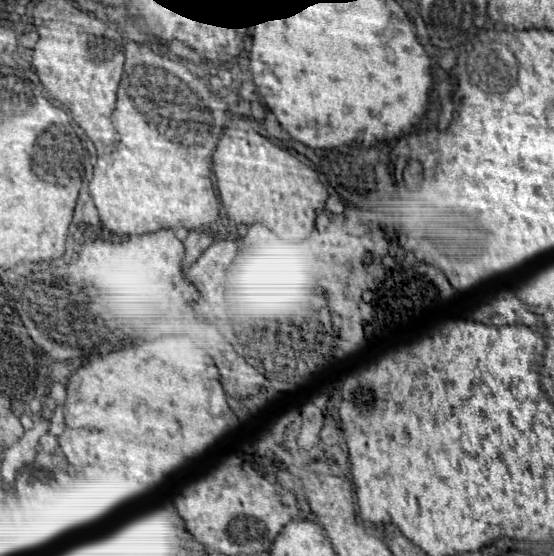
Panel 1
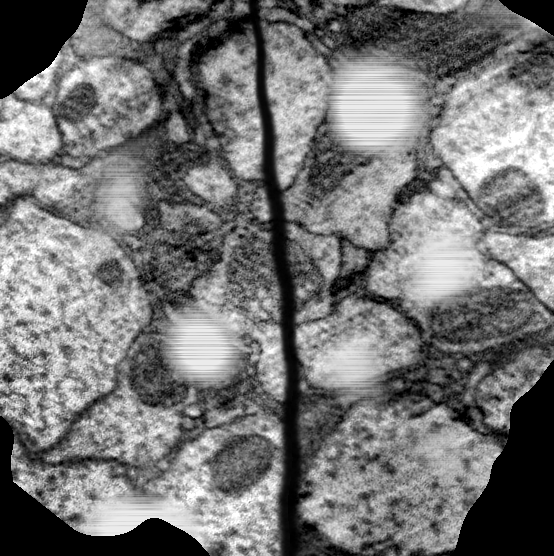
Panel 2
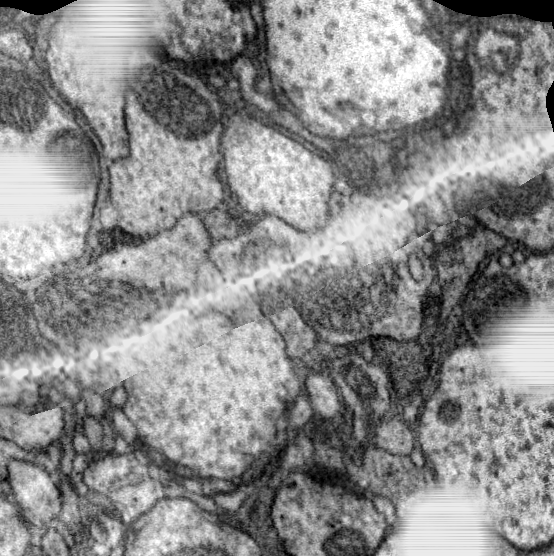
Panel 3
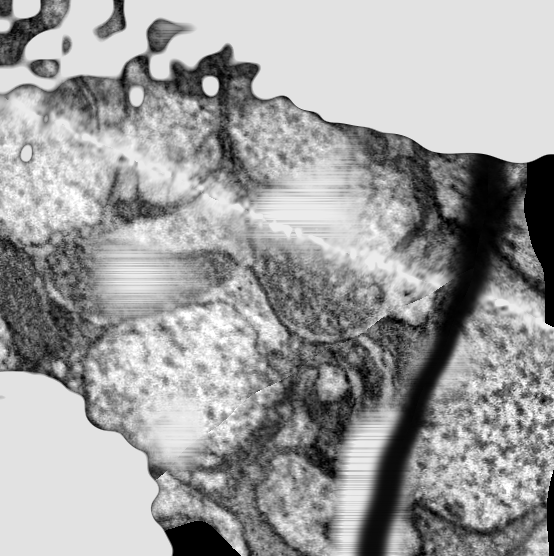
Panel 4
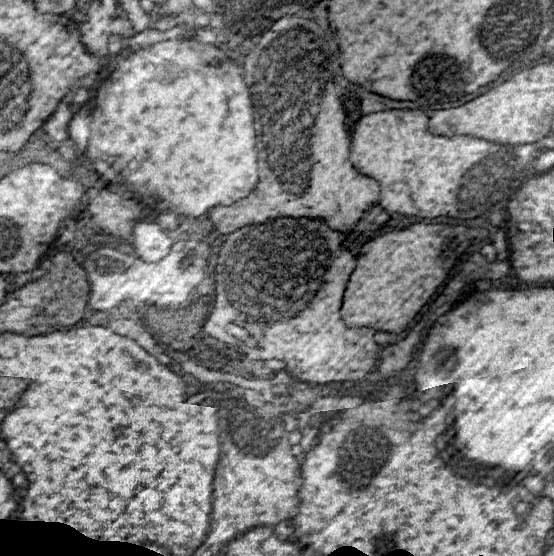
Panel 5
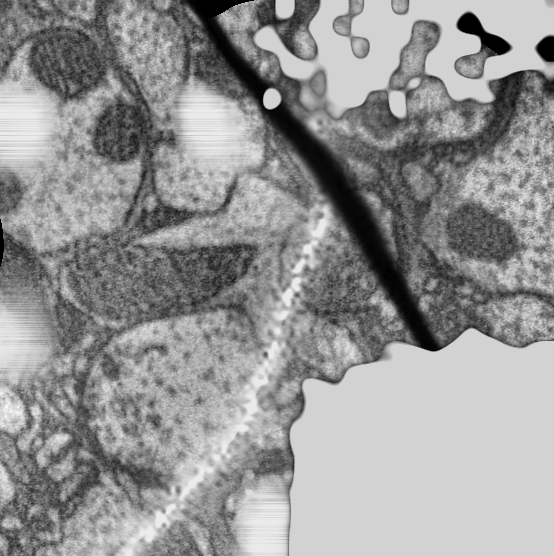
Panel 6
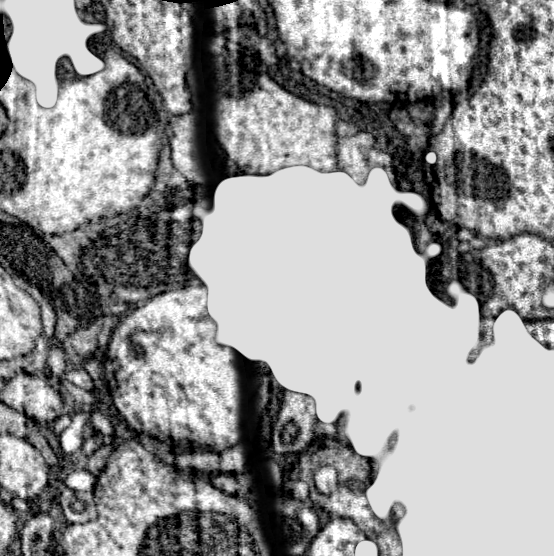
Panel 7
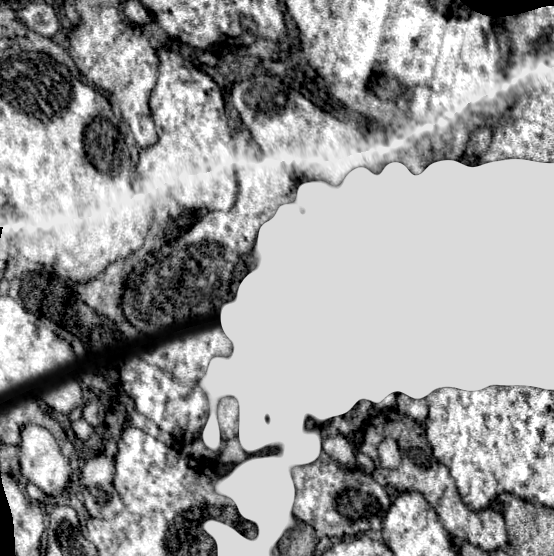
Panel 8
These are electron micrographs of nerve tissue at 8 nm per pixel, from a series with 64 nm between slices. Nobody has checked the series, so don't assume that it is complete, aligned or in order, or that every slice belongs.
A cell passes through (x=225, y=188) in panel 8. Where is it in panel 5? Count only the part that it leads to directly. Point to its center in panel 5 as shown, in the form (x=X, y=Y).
(x=419, y=175)

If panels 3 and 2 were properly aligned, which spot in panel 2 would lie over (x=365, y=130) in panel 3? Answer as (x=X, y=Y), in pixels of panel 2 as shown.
(x=326, y=442)

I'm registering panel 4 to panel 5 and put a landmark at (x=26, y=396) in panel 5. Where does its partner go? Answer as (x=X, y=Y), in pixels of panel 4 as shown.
(x=448, y=514)

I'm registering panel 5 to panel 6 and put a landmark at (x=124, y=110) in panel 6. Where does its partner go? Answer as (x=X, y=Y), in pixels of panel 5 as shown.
(x=458, y=85)

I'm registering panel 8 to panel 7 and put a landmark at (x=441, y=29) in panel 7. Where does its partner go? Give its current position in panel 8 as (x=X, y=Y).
(x=456, y=43)

